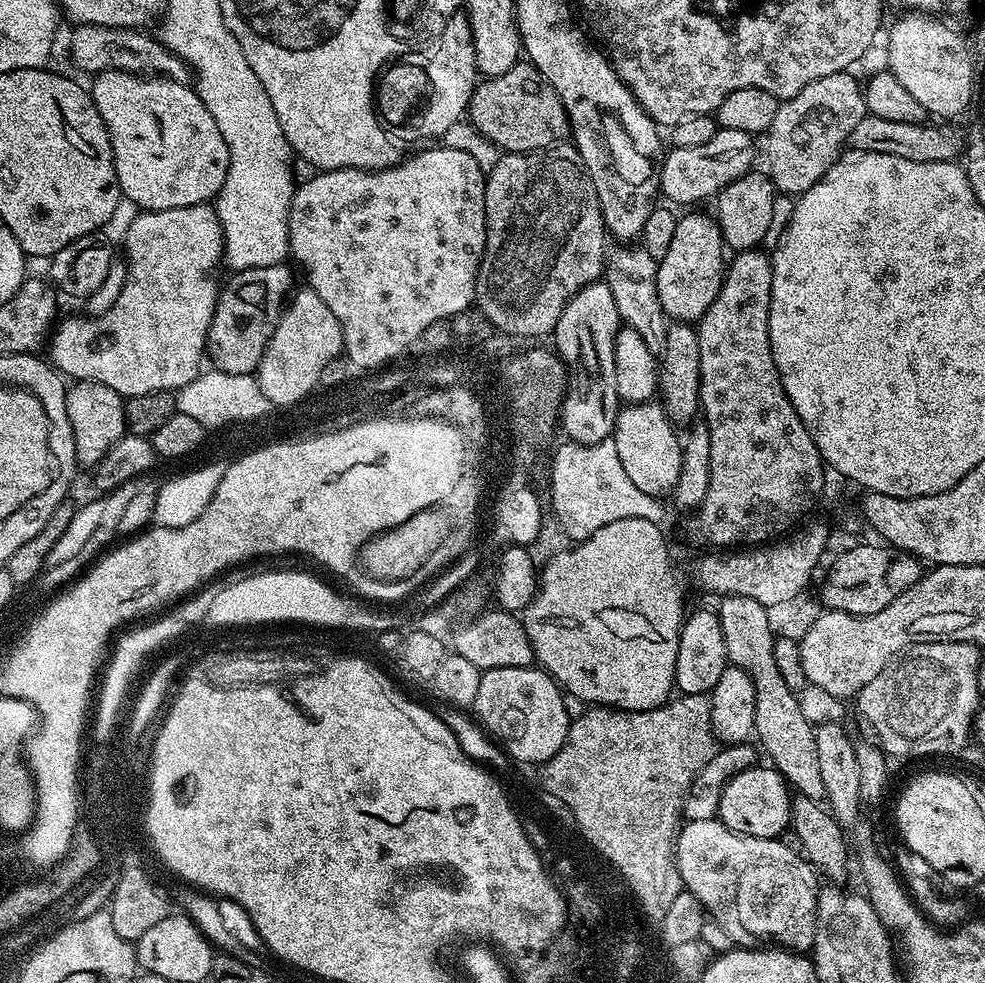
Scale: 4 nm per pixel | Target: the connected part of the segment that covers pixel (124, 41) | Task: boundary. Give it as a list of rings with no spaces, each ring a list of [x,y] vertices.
[[[81,24],[73,27],[72,32],[72,60],[84,72],[99,74],[108,70],[119,72],[134,72],[146,76],[163,76],[170,80],[187,81],[190,69],[181,56],[176,56],[165,44],[161,44],[155,35],[147,36],[147,31],[134,28],[107,28],[93,24]]]

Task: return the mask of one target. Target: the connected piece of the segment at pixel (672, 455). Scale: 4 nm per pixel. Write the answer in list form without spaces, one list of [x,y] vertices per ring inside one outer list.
[[[659,402],[630,404],[617,412],[616,425],[610,438],[617,447],[619,461],[627,477],[643,493],[664,498],[676,489],[684,453],[681,437],[676,437],[676,432],[677,425],[664,413],[664,407]]]

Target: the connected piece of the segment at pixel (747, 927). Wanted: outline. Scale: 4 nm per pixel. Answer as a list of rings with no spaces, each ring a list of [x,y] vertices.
[[[718,818],[689,820],[676,838],[675,857],[681,885],[736,940],[732,942],[740,946],[771,942],[801,954],[811,949],[818,876],[803,855],[788,853],[780,839],[738,834]]]

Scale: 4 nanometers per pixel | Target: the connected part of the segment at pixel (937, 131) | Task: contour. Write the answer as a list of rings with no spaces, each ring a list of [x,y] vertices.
[[[864,116],[850,134],[848,144],[851,151],[870,154],[894,154],[894,158],[910,158],[910,162],[955,161],[956,155],[966,148],[966,136],[962,131],[951,128],[948,122],[889,122],[886,118]]]

